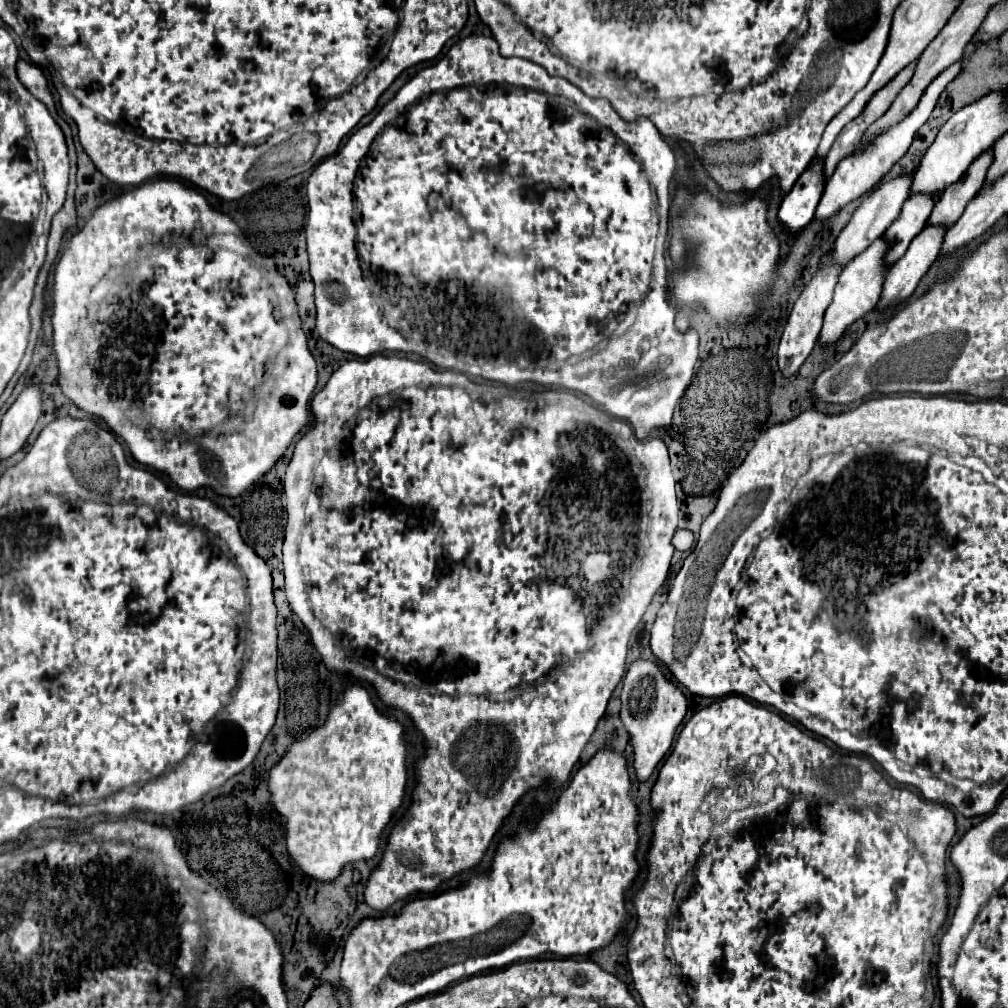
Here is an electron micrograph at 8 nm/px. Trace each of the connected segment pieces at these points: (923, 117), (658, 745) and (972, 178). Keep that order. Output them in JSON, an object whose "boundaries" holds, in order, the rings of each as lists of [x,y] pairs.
{"boundaries":[[[[960,61],[954,63],[952,67],[948,67],[944,73],[940,73],[940,75],[936,77],[936,81],[932,81],[932,85],[928,85],[928,89],[924,91],[920,103],[916,105],[916,109],[914,109],[904,121],[900,121],[900,123],[894,125],[890,131],[886,131],[886,133],[882,133],[880,137],[876,137],[874,143],[870,145],[870,149],[864,149],[862,153],[852,153],[852,155],[848,155],[846,159],[842,159],[842,161],[838,163],[834,175],[828,179],[826,187],[824,187],[822,199],[820,199],[818,209],[816,209],[816,215],[814,215],[816,221],[828,221],[828,219],[832,219],[832,217],[834,217],[842,207],[846,207],[850,201],[862,197],[864,193],[868,193],[872,187],[878,185],[878,181],[892,169],[892,165],[908,151],[908,147],[912,145],[912,139],[914,139],[916,131],[928,121],[928,117],[930,117],[930,113],[932,113],[932,109],[934,109],[934,105],[936,105],[940,93],[944,91],[944,87],[946,87],[958,73],[960,73]]],[[[636,659],[628,667],[620,699],[622,699],[620,719],[628,731],[630,745],[634,747],[632,767],[634,767],[636,779],[644,783],[652,775],[656,765],[662,761],[662,757],[670,751],[676,727],[684,721],[684,715],[688,711],[688,701],[676,685],[664,679],[660,663],[648,661],[648,659]]],[[[992,149],[984,151],[976,161],[972,161],[972,165],[964,173],[964,177],[960,177],[960,181],[956,181],[956,185],[950,185],[938,197],[926,225],[946,227],[946,229],[952,227],[962,217],[968,201],[980,191],[982,181],[986,179],[990,161],[992,161]]]]}

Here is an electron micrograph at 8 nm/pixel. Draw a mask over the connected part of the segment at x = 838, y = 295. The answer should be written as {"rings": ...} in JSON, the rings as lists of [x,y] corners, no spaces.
{"rings":[[[880,237],[864,253],[860,253],[856,259],[852,259],[852,263],[848,263],[844,267],[844,273],[840,273],[840,279],[836,283],[832,303],[828,305],[828,309],[824,313],[824,323],[822,323],[822,331],[818,337],[820,347],[830,347],[836,341],[840,341],[852,323],[856,323],[858,319],[862,319],[868,311],[872,311],[876,307],[876,301],[880,299],[880,287],[882,287],[884,275],[888,271],[888,267],[884,267],[884,257],[886,257],[888,249],[890,249],[890,245],[886,245],[884,237]]]}

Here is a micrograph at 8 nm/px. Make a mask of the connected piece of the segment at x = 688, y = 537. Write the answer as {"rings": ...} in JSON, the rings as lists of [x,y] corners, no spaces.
{"rings":[[[678,529],[676,535],[674,535],[674,539],[672,539],[672,545],[674,545],[676,551],[688,551],[694,545],[694,537],[686,529]]]}

